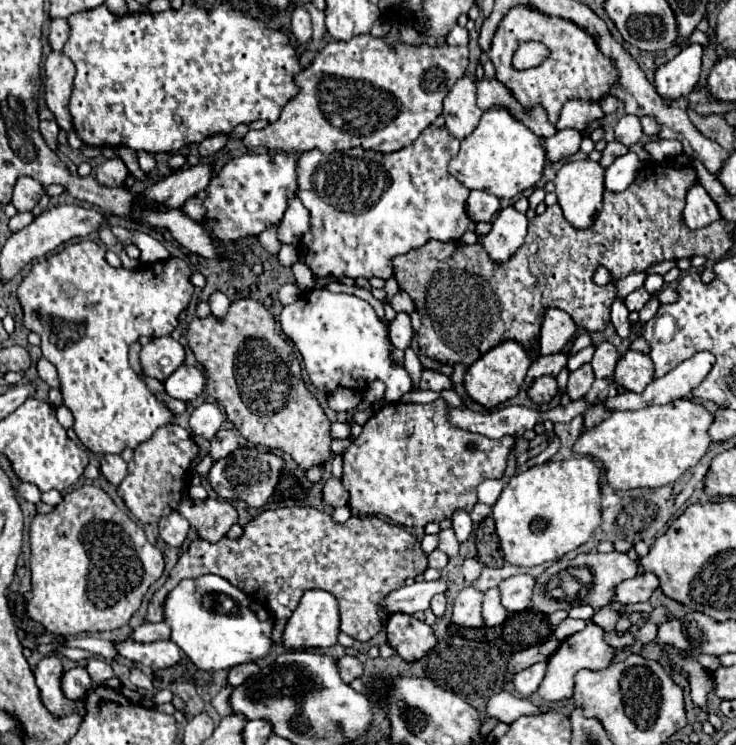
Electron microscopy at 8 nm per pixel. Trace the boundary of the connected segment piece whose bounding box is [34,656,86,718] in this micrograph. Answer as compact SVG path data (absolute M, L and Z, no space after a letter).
M46 656L40 660L40 664L34 670L36 686L40 688L40 698L46 710L56 716L64 718L66 714L78 714L84 716L84 700L68 700L62 694L60 680L62 680L62 664L56 656Z

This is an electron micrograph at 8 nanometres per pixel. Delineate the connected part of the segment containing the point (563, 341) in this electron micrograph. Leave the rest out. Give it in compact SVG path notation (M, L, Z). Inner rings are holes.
M546 308L540 322L540 352L542 356L558 354L572 340L576 332L574 320L558 308Z

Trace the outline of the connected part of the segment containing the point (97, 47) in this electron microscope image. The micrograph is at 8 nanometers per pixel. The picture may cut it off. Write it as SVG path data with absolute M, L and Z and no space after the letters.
M184 2L182 8L178 10L164 10L164 12L136 12L136 14L124 14L116 16L112 14L106 4L96 6L94 10L88 12L78 12L68 18L70 26L70 36L64 46L64 54L74 62L76 66L76 76L74 76L74 90L70 96L70 114L72 114L72 124L78 134L78 138L84 144L90 146L128 146L134 150L146 150L146 152L176 152L182 146L188 144L200 144L204 138L214 136L218 132L230 134L238 124L250 124L254 120L268 120L276 122L282 108L298 94L296 86L296 76L304 70L300 64L300 54L294 46L294 42L282 34L280 30L270 30L264 20L252 18L246 10L232 6L230 2L220 2L214 8L204 8L198 6L196 2Z

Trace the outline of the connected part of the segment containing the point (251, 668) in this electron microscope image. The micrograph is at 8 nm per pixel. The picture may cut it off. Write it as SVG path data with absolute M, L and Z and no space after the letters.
M248 662L248 664L238 664L234 668L230 668L230 674L228 674L228 684L230 686L240 686L248 676L256 674L258 672L258 666L254 662Z

